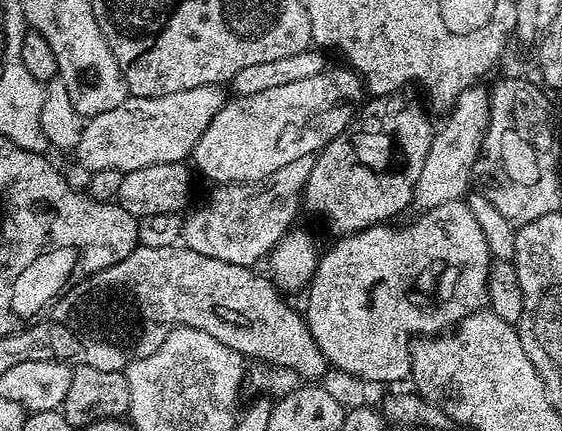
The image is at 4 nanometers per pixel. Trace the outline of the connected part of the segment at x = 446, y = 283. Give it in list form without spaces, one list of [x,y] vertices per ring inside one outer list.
[[[460,199],[441,203],[440,206],[433,207],[418,214],[416,221],[411,221],[408,225],[403,225],[400,229],[394,229],[394,224],[380,223],[371,225],[367,229],[362,229],[360,233],[348,233],[340,236],[339,241],[331,250],[324,252],[319,259],[319,265],[315,268],[315,273],[311,277],[310,285],[306,286],[307,309],[305,316],[307,326],[321,351],[325,355],[328,366],[340,369],[343,373],[348,373],[351,377],[360,377],[363,381],[407,381],[411,376],[411,347],[413,339],[420,335],[442,335],[452,327],[463,321],[469,314],[478,313],[487,305],[487,280],[491,270],[493,260],[489,251],[489,243],[485,243],[485,234],[481,232],[481,226],[477,224],[477,219],[473,219],[473,211],[469,211],[466,200]]]

